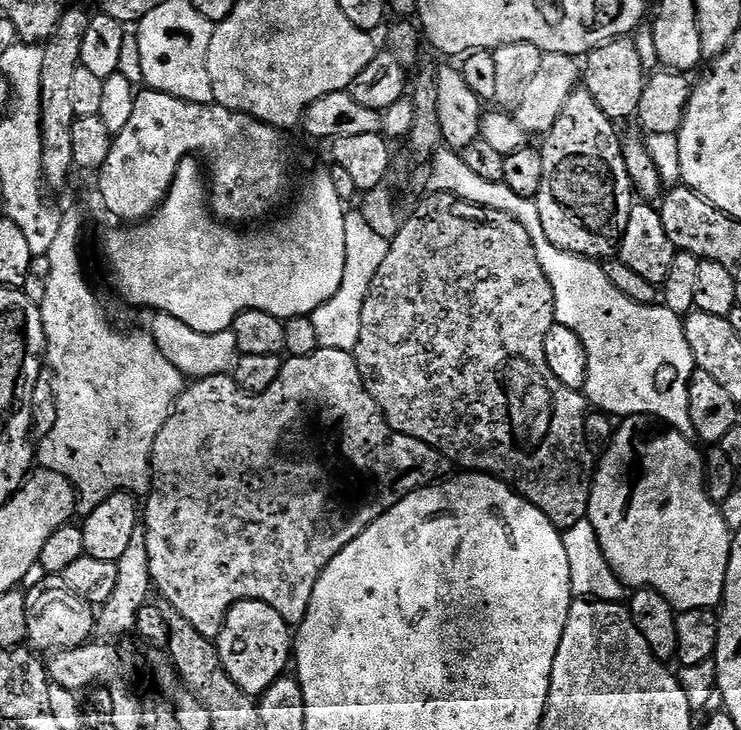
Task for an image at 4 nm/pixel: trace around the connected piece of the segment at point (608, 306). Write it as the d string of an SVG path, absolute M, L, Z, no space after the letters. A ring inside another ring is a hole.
M563 252L554 258L553 262L543 261L542 266L554 290L556 323L574 330L588 355L587 403L616 418L651 416L678 430L678 434L687 440L695 441L696 431L688 409L688 383L696 368L696 360L684 333L684 320L663 306L639 304L626 298L626 294L606 278L603 267L587 256Z

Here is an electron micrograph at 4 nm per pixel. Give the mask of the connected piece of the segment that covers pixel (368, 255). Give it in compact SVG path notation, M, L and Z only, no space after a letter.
M368 230L361 231L349 231L346 238L348 261L342 274L342 286L338 286L338 294L318 306L318 310L311 315L314 330L318 330L321 348L353 353L358 346L358 334L362 330L362 306L374 282L374 274L378 274L378 266L382 266L382 258L386 258L389 245L385 237L375 236Z

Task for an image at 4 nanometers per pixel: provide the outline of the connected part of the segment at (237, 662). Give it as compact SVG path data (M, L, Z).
M240 600L226 613L226 619L215 637L214 645L219 653L220 667L238 687L245 690L257 688L262 694L285 675L294 652L294 636L290 626L266 602Z

